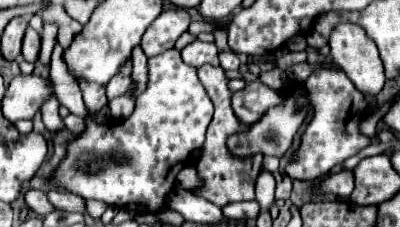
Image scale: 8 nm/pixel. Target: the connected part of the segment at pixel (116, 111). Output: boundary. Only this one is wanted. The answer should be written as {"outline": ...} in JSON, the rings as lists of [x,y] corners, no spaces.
{"outline":[[[130,91],[118,99],[112,99],[108,105],[114,119],[126,119],[134,111],[134,99],[130,97]]]}

